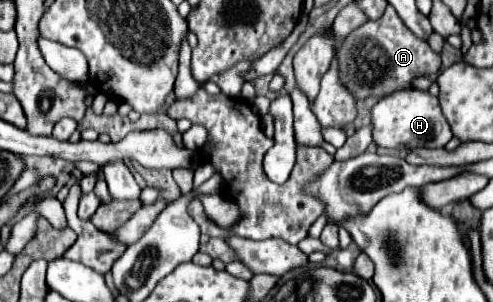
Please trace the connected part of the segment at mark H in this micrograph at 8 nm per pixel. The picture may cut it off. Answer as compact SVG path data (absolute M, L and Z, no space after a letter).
M400 90L384 96L372 108L372 124L374 142L382 148L442 148L452 138L450 124L440 110L440 102L428 90Z

